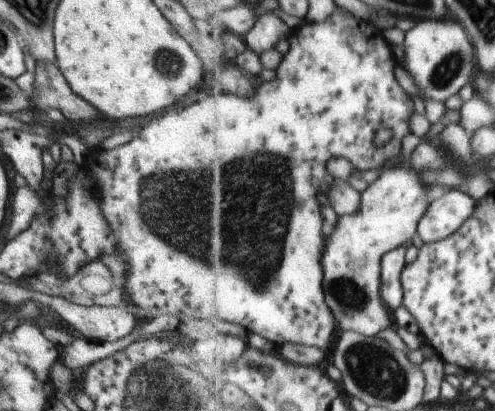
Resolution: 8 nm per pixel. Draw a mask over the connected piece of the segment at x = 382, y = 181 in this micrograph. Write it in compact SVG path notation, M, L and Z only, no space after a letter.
M412 132L401 142L403 161L384 170L380 177L361 193L361 208L357 214L338 218L333 236L329 236L329 250L323 254L323 289L327 305L335 312L343 331L354 331L375 337L387 328L395 327L395 318L382 298L382 260L395 248L418 236L418 225L426 216L433 197L431 188L423 182L421 172L413 170L411 156L422 138Z

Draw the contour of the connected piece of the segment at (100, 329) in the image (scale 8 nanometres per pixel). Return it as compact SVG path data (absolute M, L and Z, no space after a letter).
M30 291L30 300L53 310L63 322L89 341L115 342L131 334L135 326L135 315L127 312L123 304L117 307L77 306L61 297L33 291Z

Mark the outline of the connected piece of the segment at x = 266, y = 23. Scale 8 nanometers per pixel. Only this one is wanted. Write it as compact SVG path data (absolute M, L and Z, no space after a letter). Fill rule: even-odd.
M271 13L264 14L259 17L257 24L246 35L243 44L247 42L257 54L261 54L273 48L279 38L285 38L287 32L289 29L279 16Z

